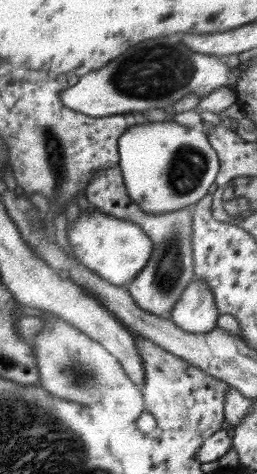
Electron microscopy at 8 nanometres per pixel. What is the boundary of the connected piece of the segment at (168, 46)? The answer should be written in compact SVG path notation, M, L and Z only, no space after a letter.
M180 33L170 37L150 39L128 48L96 71L79 77L78 81L60 92L62 105L90 117L106 117L146 109L165 109L173 106L188 92L203 97L220 87L232 87L240 77L240 65L229 67L221 57L202 55L182 47Z

